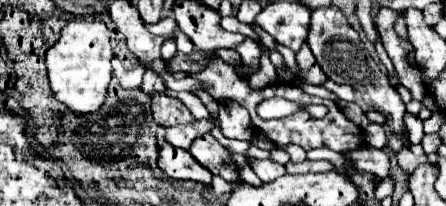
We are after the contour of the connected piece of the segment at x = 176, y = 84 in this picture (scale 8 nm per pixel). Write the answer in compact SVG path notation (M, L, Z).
M162 74L162 76L164 76L164 80L168 82L168 84L166 84L168 90L188 90L188 92L194 92L194 90L206 90L206 88L202 88L200 82L196 82L196 78L190 76L186 76L184 80L174 80L172 74Z

